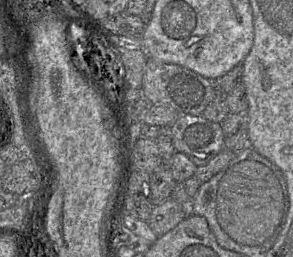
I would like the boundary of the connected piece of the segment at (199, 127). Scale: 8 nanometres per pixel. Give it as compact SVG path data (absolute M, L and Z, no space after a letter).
M179 114L170 128L176 151L186 154L197 167L224 149L226 136L221 125L203 115Z

